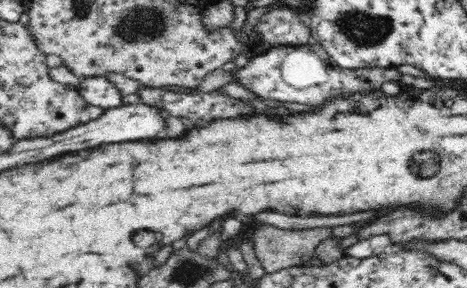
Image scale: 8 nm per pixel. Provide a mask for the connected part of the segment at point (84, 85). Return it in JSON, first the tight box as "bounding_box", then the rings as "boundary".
{"bounding_box":[77,77,121,109],"boundary":[[[83,77],[77,85],[77,92],[87,104],[108,109],[121,105],[119,90],[104,77]]]}

